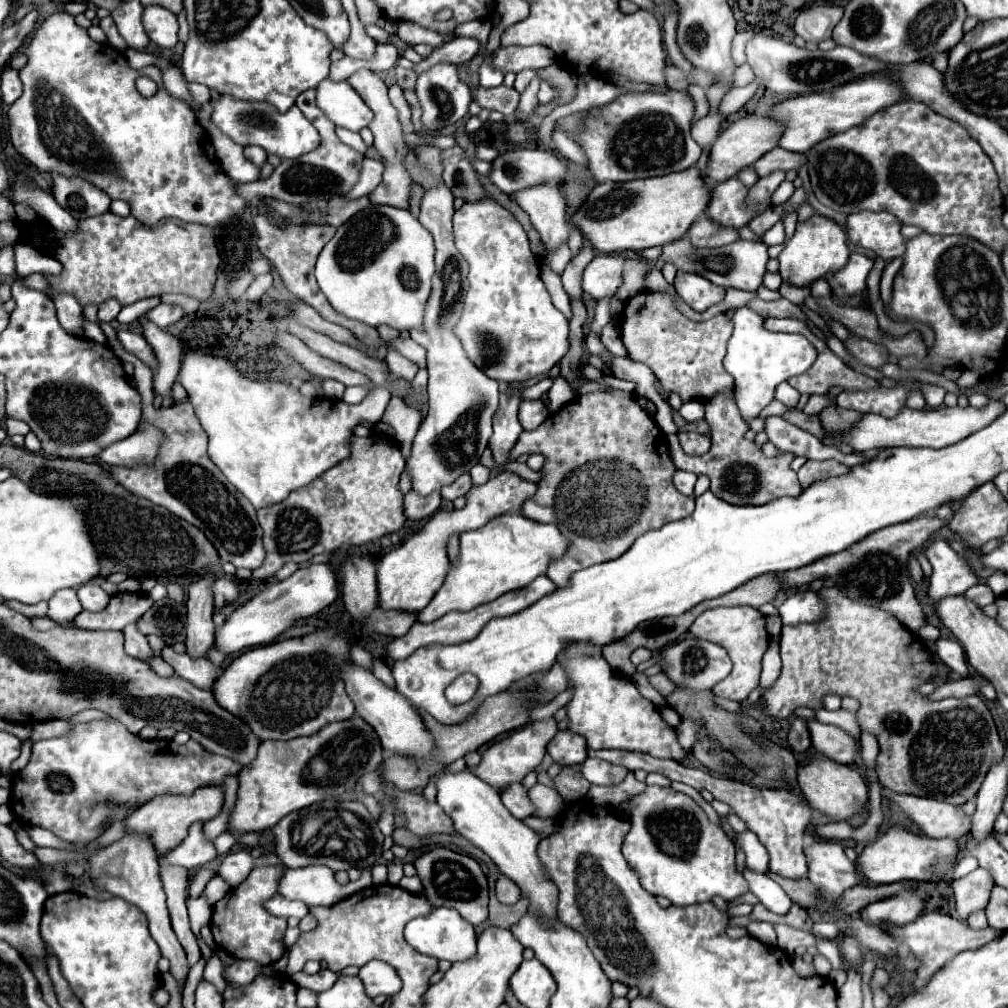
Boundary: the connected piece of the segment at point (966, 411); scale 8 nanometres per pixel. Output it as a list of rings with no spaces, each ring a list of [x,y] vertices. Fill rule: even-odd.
[[[990,401],[984,409],[974,407],[938,407],[938,409],[910,409],[904,407],[896,417],[886,419],[882,415],[866,413],[862,419],[846,433],[836,435],[838,443],[850,445],[856,453],[864,453],[870,449],[886,449],[886,447],[948,447],[962,441],[966,435],[980,431],[982,427],[990,425],[1006,407],[998,401]]]

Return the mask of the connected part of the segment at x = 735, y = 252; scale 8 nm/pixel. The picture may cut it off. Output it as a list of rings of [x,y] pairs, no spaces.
[[[682,237],[678,241],[662,245],[662,255],[660,259],[664,263],[672,263],[678,271],[686,273],[698,273],[706,279],[710,279],[716,285],[722,287],[734,287],[742,291],[756,291],[762,285],[762,277],[766,273],[766,261],[768,261],[768,247],[764,243],[754,243],[754,241],[736,241],[724,247],[708,249],[708,247],[692,247],[688,237]]]

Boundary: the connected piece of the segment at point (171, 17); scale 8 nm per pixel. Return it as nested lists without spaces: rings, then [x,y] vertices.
[[[150,5],[144,9],[142,21],[150,41],[154,41],[156,45],[174,47],[178,43],[178,21],[176,15],[170,13],[168,9]]]

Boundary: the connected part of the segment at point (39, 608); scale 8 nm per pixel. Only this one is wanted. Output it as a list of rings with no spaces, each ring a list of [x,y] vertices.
[[[2,601],[4,605],[8,605],[10,609],[26,615],[26,617],[46,617],[46,609],[48,609],[48,603],[42,601],[38,605],[24,605],[24,603],[18,603],[18,601]]]

